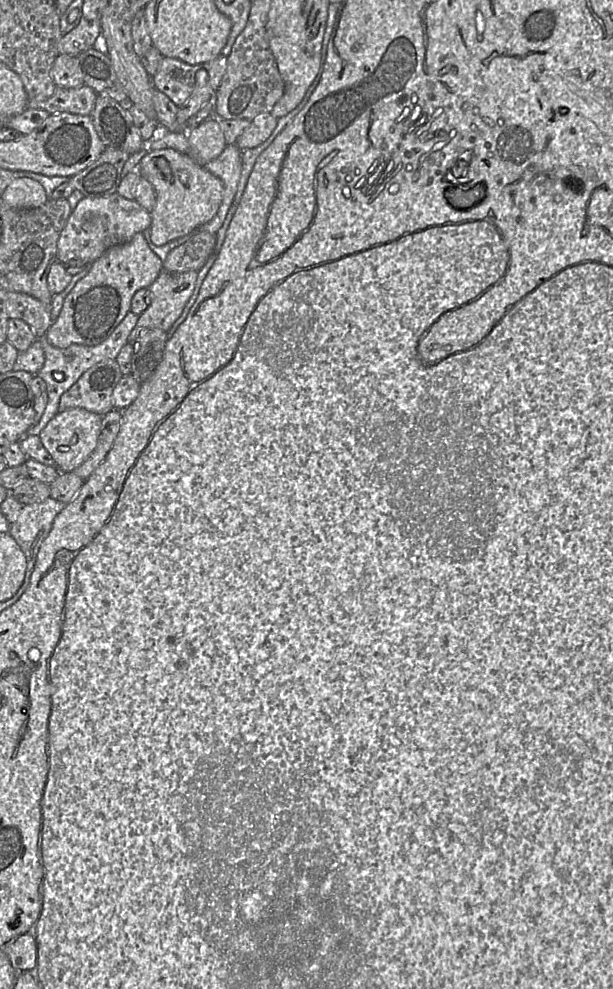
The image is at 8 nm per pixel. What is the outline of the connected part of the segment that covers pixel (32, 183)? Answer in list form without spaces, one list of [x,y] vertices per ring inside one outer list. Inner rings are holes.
[[[31,178],[15,179],[1,194],[1,201],[15,209],[38,208],[47,200],[43,186]]]

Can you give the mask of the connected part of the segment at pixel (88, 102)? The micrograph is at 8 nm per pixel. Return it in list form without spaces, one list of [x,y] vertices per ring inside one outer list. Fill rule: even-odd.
[[[86,85],[77,88],[56,86],[53,95],[44,101],[28,99],[28,108],[42,109],[50,115],[67,112],[78,115],[90,115],[97,98],[97,93]]]

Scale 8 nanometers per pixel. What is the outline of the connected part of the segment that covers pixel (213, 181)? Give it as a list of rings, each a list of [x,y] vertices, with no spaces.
[[[171,148],[148,150],[138,164],[137,172],[155,191],[155,205],[151,214],[150,239],[163,246],[210,221],[223,198],[222,181],[207,171],[189,155]]]

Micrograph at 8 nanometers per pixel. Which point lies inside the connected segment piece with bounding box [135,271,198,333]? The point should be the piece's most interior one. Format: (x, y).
(169, 293)

